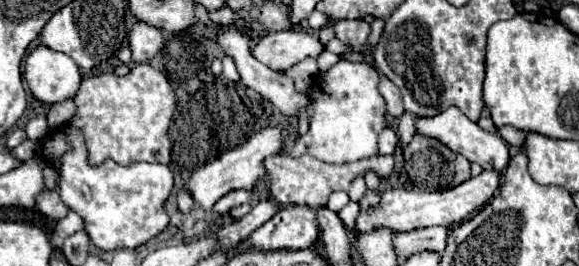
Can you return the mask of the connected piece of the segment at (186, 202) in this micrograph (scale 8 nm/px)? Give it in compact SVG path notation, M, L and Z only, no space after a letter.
M179 189L179 193L177 193L177 203L179 203L179 211L181 213L187 213L187 211L191 211L191 207L193 207L193 199L191 199L191 193L187 191L187 189Z

